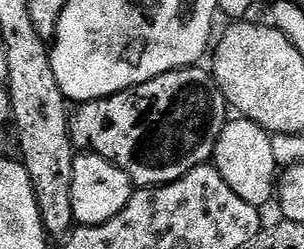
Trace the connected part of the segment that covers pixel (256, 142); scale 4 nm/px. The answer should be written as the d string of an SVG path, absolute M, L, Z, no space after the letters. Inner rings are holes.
M245 118L227 119L224 130L216 142L212 157L213 167L217 168L220 178L244 198L244 202L263 206L275 199L276 177L280 172L278 159L272 154L272 136L256 122ZM238 119L238 120L234 120ZM275 175L275 176L274 176Z

